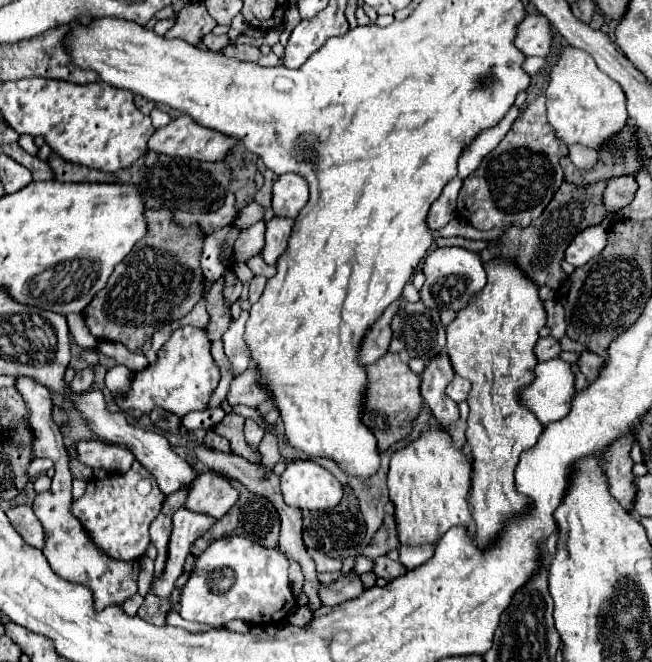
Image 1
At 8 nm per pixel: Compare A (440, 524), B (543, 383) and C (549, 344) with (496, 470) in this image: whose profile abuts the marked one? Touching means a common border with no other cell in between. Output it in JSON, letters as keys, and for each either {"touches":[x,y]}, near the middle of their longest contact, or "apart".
{"A":{"touches":[470,484]},"B":{"touches":[525,406]},"C":{"touches":[534,349]}}

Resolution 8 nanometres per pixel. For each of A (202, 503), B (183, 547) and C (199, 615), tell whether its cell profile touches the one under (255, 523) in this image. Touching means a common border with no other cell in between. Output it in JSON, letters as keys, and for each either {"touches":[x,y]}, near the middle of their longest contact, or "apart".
{"A":{"touches":[235,502]},"B":{"touches":[201,536]},"C":{"touches":[238,535]}}

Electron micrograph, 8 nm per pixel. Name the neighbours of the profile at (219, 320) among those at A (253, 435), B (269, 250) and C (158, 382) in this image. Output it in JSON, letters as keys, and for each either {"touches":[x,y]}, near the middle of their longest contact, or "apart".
{"A":"apart","B":"apart","C":{"touches":[207,335]}}

